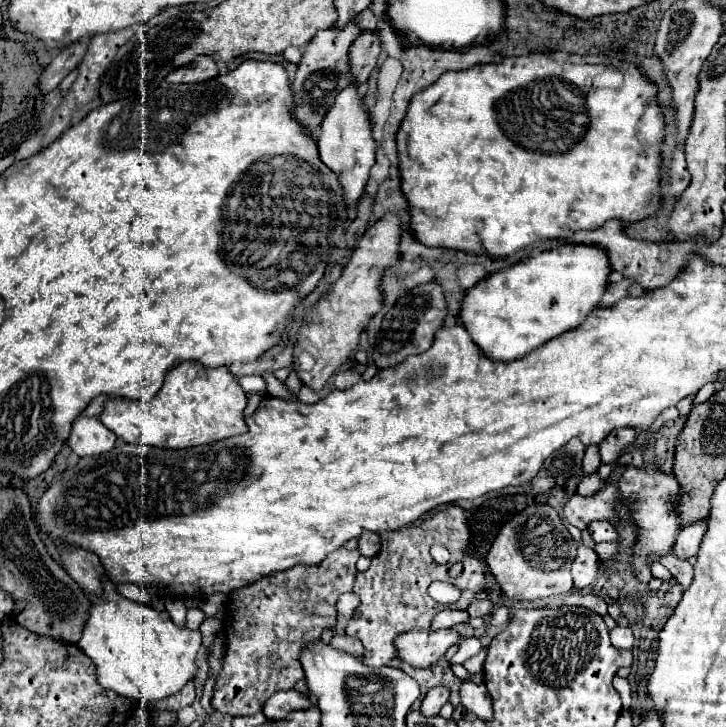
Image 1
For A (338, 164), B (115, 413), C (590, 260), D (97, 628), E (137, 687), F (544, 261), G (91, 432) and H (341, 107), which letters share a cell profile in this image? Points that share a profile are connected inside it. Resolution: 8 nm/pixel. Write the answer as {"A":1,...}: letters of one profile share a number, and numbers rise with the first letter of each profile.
{"A":1,"B":2,"C":3,"D":4,"E":4,"F":3,"G":5,"H":1}

